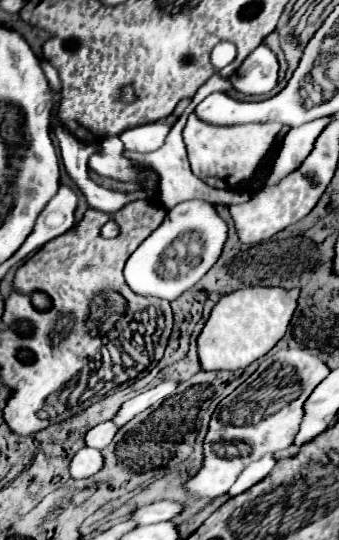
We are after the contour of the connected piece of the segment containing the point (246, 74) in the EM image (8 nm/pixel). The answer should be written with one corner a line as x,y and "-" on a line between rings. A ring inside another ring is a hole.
260,44
230,78
234,90
256,96
268,94
276,86
276,80
278,80
278,60
266,44

